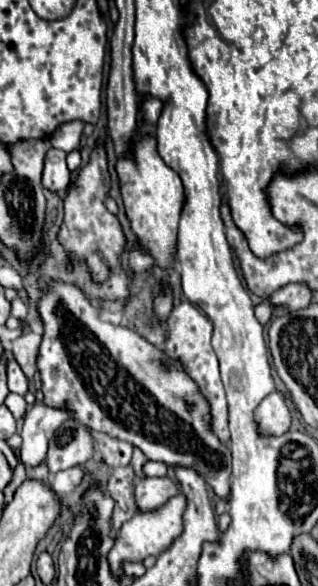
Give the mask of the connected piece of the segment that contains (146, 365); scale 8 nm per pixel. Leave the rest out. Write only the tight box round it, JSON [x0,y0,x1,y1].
[38,281,230,497]

